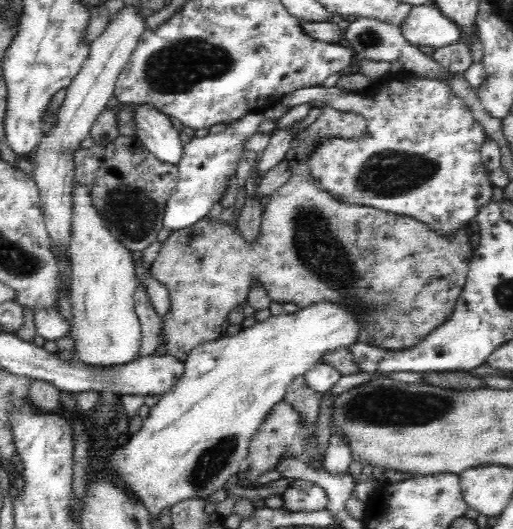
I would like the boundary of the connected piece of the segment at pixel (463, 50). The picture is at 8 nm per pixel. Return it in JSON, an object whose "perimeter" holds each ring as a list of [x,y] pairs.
{"perimeter":[[[453,42],[449,46],[437,49],[434,61],[443,69],[442,76],[411,76],[401,74],[389,82],[377,81],[377,98],[371,92],[351,92],[337,86],[309,86],[286,94],[281,102],[287,107],[303,103],[322,101],[335,110],[355,112],[365,117],[367,133],[362,139],[342,139],[327,136],[315,146],[307,164],[310,176],[335,200],[357,206],[367,206],[384,212],[408,215],[417,221],[432,227],[437,234],[454,237],[454,234],[466,226],[473,229],[477,214],[482,206],[491,202],[492,182],[480,157],[480,148],[484,144],[485,131],[473,118],[472,111],[458,95],[453,94],[448,86],[448,77],[463,75],[472,66],[472,54],[465,42]]]}

